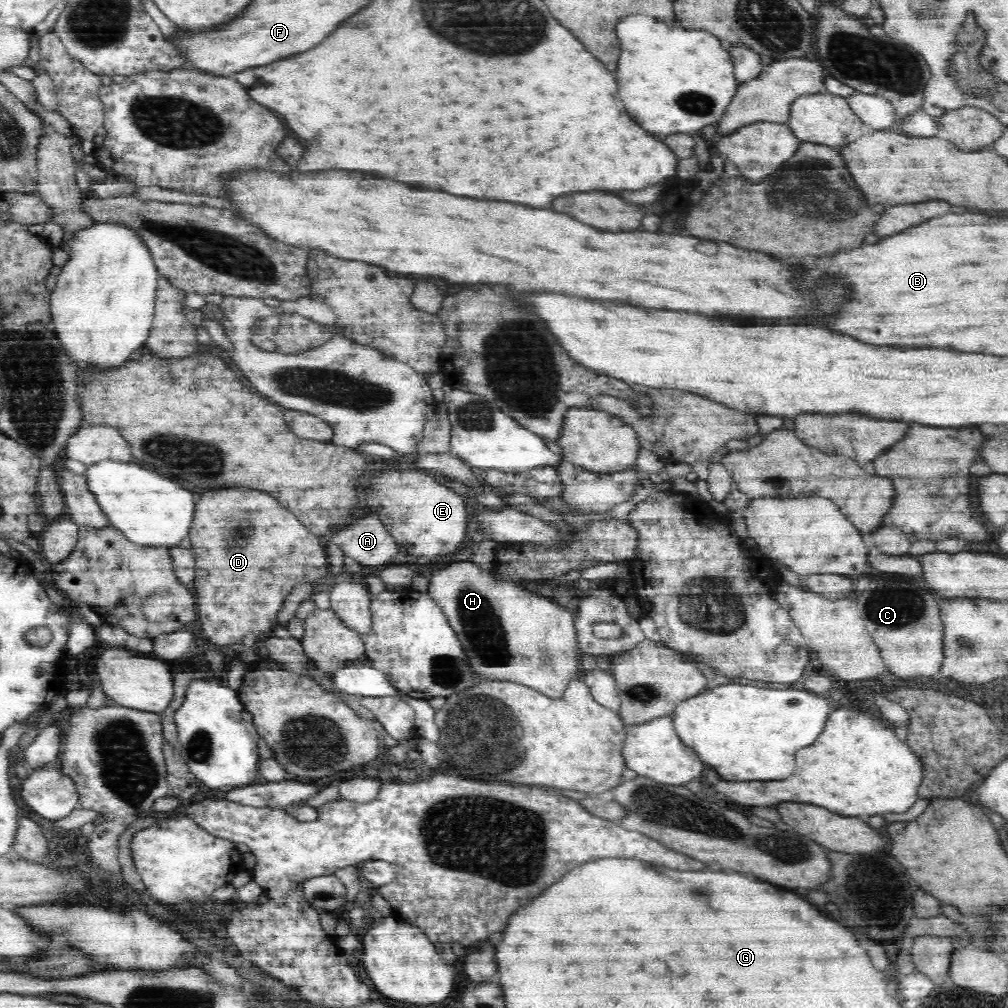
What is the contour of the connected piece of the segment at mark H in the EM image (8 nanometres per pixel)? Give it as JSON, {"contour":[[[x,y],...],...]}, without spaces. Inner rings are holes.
{"contour":[[[469,559],[456,560],[432,572],[427,593],[438,603],[452,630],[456,630],[455,634],[460,641],[462,653],[466,655],[466,663],[472,675],[480,679],[522,682],[542,694],[558,698],[562,696],[568,680],[582,673],[574,622],[578,609],[576,612],[567,610],[552,602],[548,596],[528,590],[522,581],[522,578],[500,575],[494,569],[480,568],[476,562],[470,562]]]}

